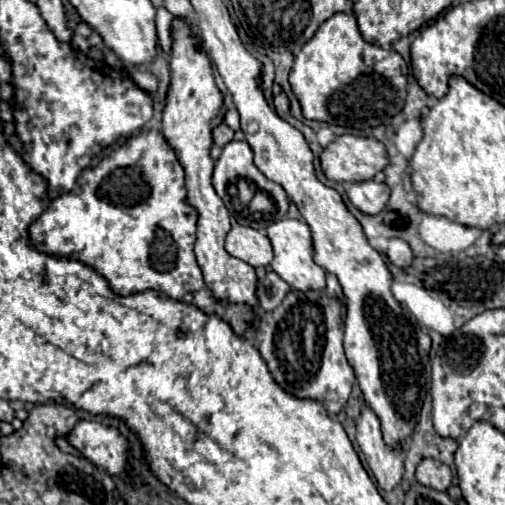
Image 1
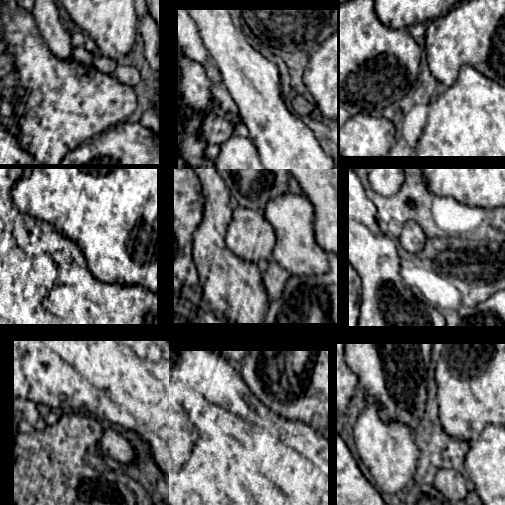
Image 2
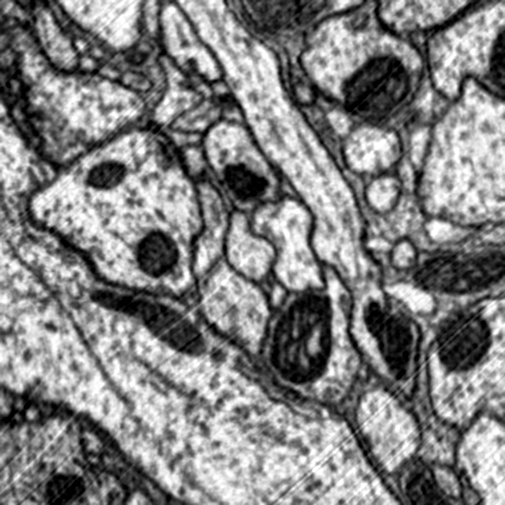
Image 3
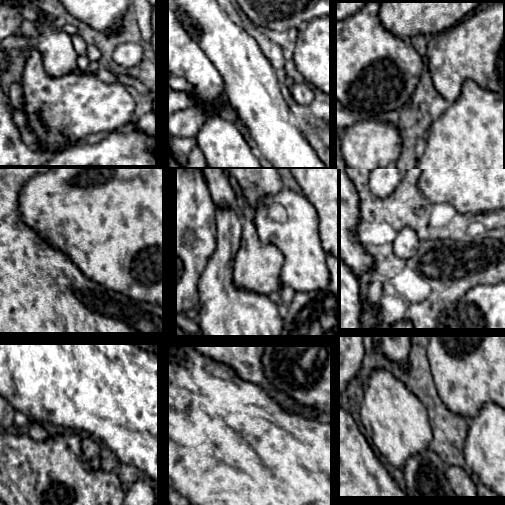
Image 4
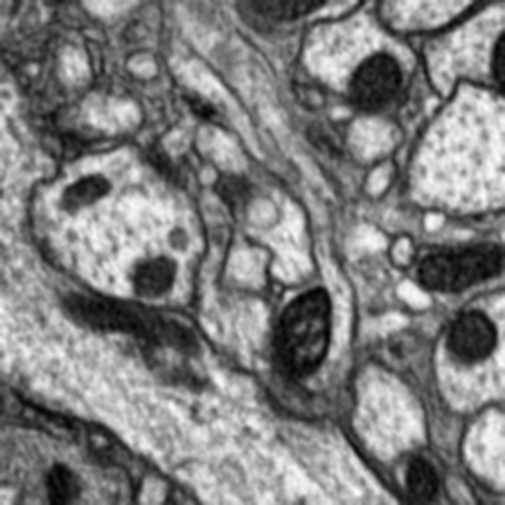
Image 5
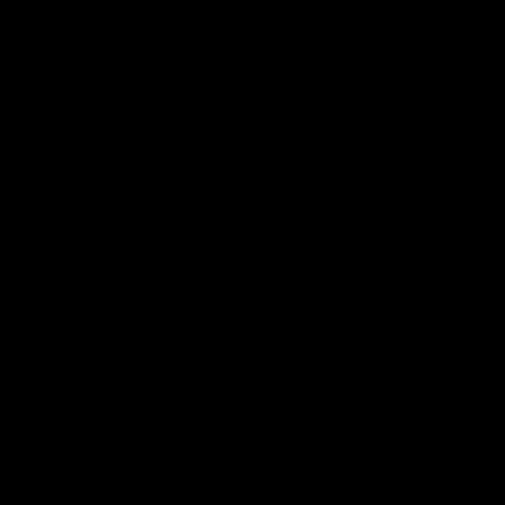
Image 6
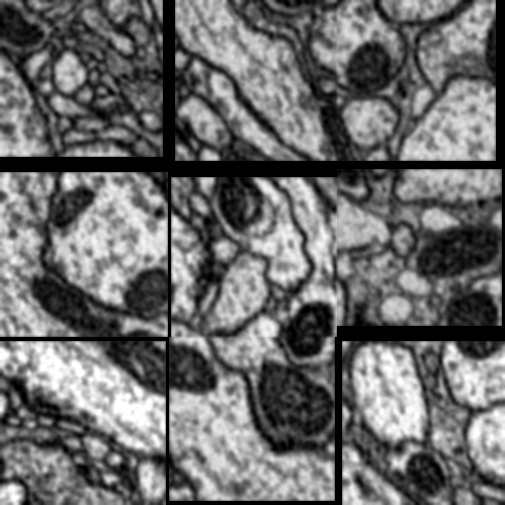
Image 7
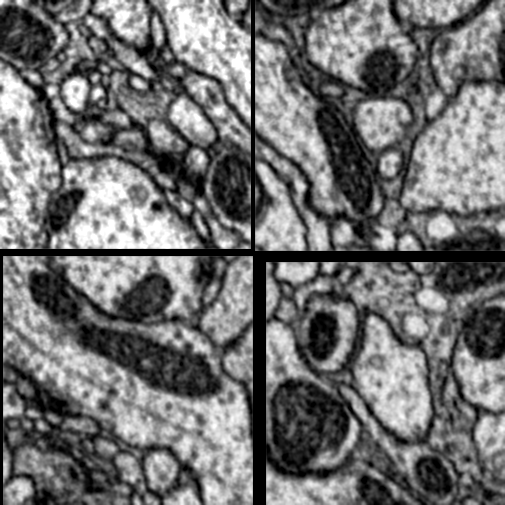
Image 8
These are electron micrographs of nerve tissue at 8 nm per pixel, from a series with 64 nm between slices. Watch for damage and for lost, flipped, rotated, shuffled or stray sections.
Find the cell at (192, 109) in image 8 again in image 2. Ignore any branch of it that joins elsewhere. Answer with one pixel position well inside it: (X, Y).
(253, 174)

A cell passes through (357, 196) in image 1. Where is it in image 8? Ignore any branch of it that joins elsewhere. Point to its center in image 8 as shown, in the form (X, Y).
(391, 164)

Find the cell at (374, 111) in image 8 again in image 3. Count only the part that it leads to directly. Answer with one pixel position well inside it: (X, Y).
(370, 150)

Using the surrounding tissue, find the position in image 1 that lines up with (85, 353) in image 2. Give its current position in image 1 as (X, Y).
(68, 357)

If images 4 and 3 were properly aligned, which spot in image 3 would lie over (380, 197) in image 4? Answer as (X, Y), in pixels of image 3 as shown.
(378, 208)

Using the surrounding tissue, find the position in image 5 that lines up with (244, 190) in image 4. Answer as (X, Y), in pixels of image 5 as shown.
(232, 195)

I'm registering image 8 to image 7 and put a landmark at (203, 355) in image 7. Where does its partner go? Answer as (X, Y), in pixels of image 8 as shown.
(207, 363)

